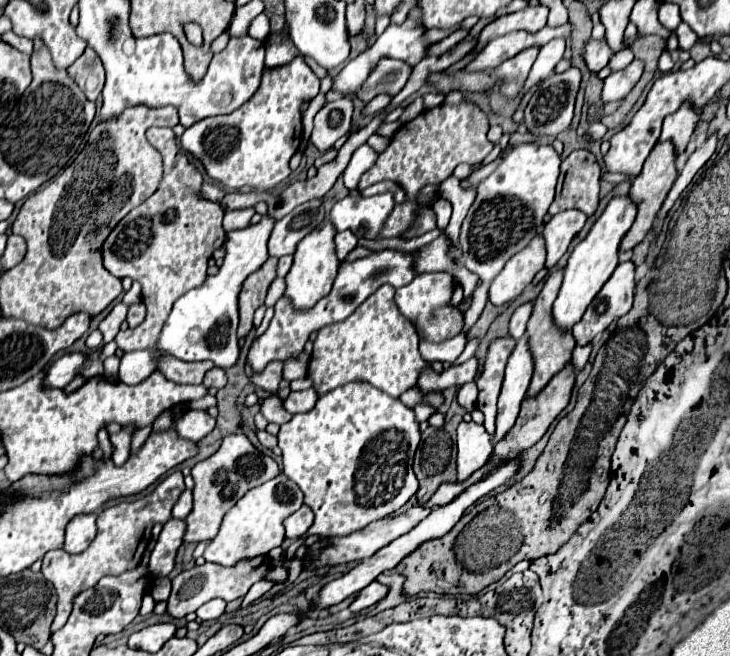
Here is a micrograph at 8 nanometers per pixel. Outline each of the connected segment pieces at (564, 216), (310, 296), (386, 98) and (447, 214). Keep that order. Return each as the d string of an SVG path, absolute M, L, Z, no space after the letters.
M565 210L557 216L551 218L549 224L543 228L543 238L545 238L545 250L547 250L547 260L545 268L553 268L557 260L567 252L571 240L579 230L583 228L587 216L579 210Z
M325 218L323 226L315 228L309 236L305 236L299 242L297 252L295 252L295 262L289 270L289 274L285 276L285 280L287 280L285 296L291 298L291 302L297 310L309 310L313 304L317 304L319 298L329 294L329 290L333 286L333 280L337 276L337 268L339 268L339 260L335 254L335 242L333 242L335 234L337 232L333 230L333 224L329 222L329 218Z
M379 94L379 96L375 96L375 98L365 106L363 116L367 116L367 114L375 114L375 112L387 108L389 102L391 102L391 96L389 96L389 94Z
M439 198L437 202L433 205L432 209L436 214L437 228L446 228L452 214L451 203L448 200Z

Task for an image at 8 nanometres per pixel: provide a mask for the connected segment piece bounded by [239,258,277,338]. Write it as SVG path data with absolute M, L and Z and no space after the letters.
M269 258L257 272L253 272L239 294L239 338L245 338L253 328L255 310L265 302L269 284L277 278L277 258Z

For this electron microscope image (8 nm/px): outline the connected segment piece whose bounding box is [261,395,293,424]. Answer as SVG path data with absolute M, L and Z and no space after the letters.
M277 395L270 396L261 404L261 412L263 412L263 416L265 416L269 422L275 424L285 424L285 422L289 422L289 420L293 418L289 412L283 410L281 402L277 400Z

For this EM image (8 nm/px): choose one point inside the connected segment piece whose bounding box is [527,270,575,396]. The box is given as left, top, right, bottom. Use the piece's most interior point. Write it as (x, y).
(551, 347)

